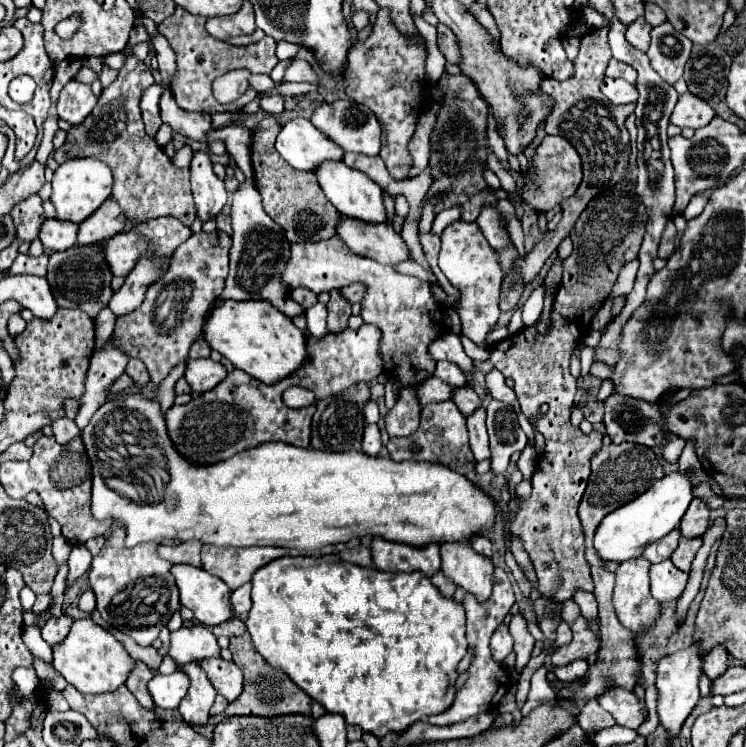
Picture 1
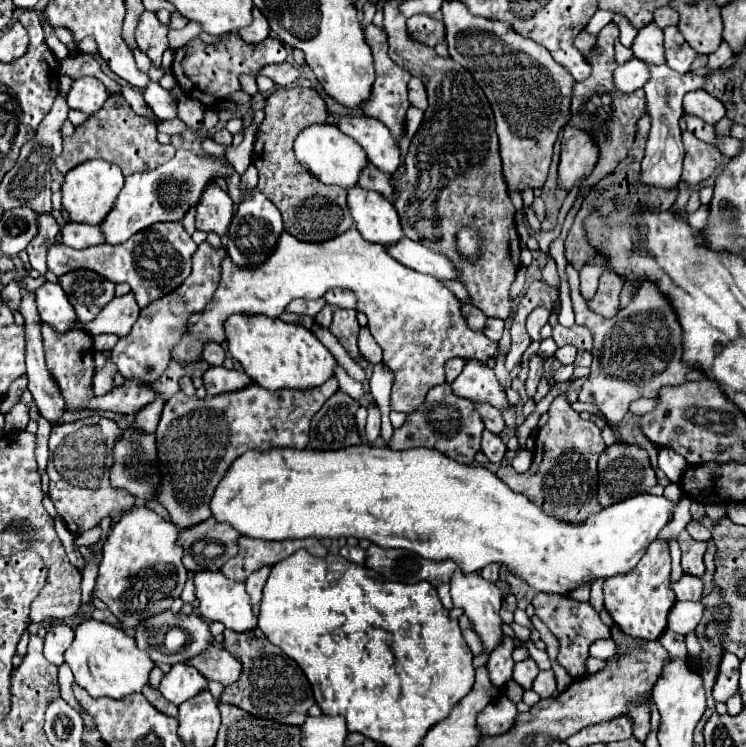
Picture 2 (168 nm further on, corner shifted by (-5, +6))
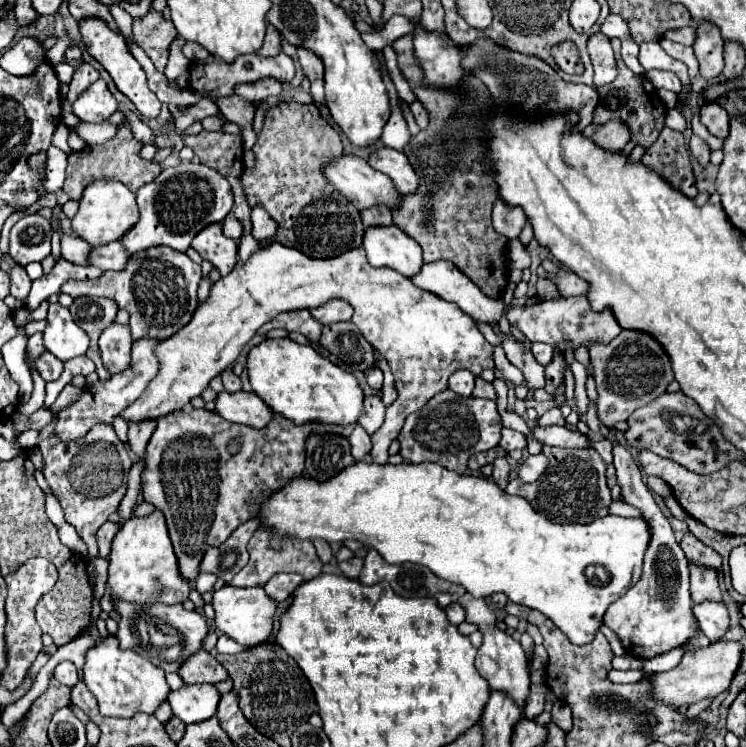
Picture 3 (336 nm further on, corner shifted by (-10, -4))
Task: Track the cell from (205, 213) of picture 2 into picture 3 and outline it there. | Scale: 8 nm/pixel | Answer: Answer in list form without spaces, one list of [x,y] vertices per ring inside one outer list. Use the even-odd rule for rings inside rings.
[[[221,224],[207,226],[207,230],[201,230],[193,238],[191,246],[201,254],[203,260],[211,262],[221,276],[227,276],[237,262],[237,242],[223,236]]]

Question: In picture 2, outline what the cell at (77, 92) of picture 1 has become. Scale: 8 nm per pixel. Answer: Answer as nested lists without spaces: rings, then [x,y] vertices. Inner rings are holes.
[[[82,76],[82,78],[74,80],[74,84],[68,92],[68,106],[90,116],[102,108],[108,94],[110,92],[98,78]]]

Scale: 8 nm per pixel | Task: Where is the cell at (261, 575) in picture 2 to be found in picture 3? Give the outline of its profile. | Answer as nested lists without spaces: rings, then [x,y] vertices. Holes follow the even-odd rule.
[[[277,574],[275,578],[271,578],[271,582],[267,582],[265,590],[271,598],[275,598],[275,602],[285,602],[301,582],[301,574]]]

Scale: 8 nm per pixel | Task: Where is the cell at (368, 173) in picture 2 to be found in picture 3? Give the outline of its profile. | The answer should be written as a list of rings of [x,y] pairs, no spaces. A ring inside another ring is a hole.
[[[375,206],[371,210],[361,212],[361,222],[363,228],[373,228],[373,226],[391,226],[393,224],[393,216],[391,210],[387,210],[385,206]]]

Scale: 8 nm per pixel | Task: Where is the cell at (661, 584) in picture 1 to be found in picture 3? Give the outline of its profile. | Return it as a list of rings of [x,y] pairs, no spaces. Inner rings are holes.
[[[717,602],[695,604],[693,612],[699,622],[699,628],[709,638],[709,642],[719,642],[729,630],[729,612],[723,604]]]

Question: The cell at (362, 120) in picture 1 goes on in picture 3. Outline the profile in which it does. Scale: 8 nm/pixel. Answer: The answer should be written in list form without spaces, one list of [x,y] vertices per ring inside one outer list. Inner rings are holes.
[[[381,148],[381,150],[377,150],[377,152],[371,154],[369,164],[371,164],[375,170],[387,174],[387,176],[395,182],[397,190],[399,190],[403,196],[405,196],[405,194],[415,194],[417,188],[419,188],[419,184],[421,184],[417,172],[411,168],[411,164],[407,162],[405,154],[399,152],[399,150]]]

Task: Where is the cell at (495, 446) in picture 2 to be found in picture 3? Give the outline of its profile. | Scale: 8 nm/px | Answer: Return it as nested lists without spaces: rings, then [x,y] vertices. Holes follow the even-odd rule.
[[[497,458],[495,462],[493,462],[493,482],[501,488],[501,490],[505,490],[505,486],[507,486],[507,476],[509,476],[509,464],[507,464],[507,458]]]

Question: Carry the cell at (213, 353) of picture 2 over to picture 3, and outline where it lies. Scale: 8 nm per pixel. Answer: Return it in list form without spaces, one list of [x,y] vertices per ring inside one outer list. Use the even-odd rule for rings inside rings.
[[[225,370],[225,372],[221,374],[221,378],[223,378],[223,386],[225,386],[227,392],[239,392],[239,390],[241,390],[241,380],[239,380],[239,376],[235,376],[231,370]]]

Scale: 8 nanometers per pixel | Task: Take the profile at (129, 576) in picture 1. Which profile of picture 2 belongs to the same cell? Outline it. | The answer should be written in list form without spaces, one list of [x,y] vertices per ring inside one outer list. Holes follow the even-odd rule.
[[[132,508],[112,526],[104,546],[94,596],[126,626],[138,628],[146,618],[166,612],[180,596],[188,570],[182,564],[182,548],[176,546],[178,528],[162,520],[150,508]]]

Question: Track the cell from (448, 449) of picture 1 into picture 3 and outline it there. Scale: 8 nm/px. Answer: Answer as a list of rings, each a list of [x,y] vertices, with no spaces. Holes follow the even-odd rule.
[[[445,390],[433,396],[419,412],[407,416],[405,426],[399,434],[401,450],[399,454],[411,462],[435,462],[453,472],[467,472],[467,460],[473,454],[487,452],[495,448],[501,440],[501,416],[497,412],[497,404],[487,398],[475,396],[459,396],[451,390]]]

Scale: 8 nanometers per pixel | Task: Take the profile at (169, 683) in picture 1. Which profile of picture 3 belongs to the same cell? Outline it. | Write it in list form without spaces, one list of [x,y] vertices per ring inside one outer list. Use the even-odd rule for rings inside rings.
[[[183,684],[179,690],[171,692],[169,704],[177,718],[185,724],[195,724],[215,716],[219,696],[221,694],[213,684]]]

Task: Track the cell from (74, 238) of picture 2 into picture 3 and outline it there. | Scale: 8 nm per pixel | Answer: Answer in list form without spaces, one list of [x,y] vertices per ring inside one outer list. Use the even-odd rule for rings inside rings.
[[[111,242],[107,246],[97,246],[91,250],[91,264],[101,270],[125,270],[131,254],[121,242]]]

